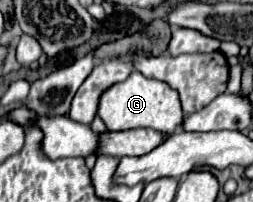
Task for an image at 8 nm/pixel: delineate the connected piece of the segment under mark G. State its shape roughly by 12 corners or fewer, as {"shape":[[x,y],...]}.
{"shape":[[132,72],[100,96],[110,132],[184,122],[178,92]]}

